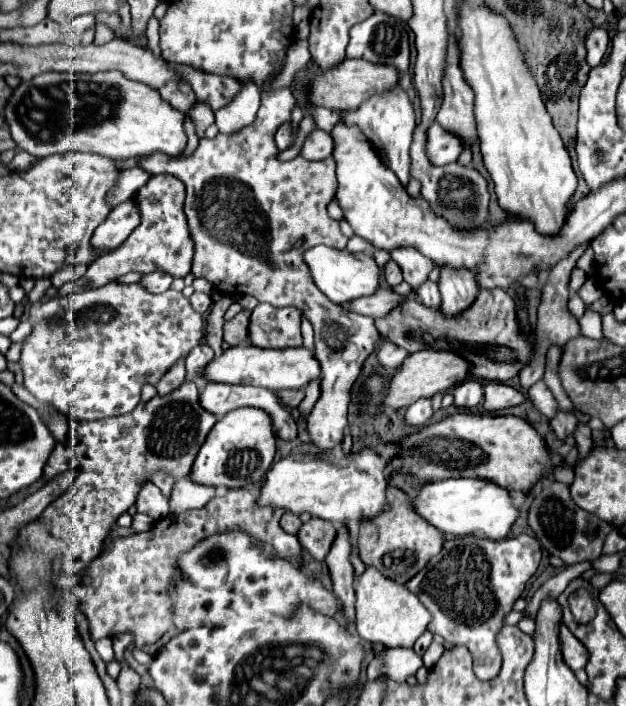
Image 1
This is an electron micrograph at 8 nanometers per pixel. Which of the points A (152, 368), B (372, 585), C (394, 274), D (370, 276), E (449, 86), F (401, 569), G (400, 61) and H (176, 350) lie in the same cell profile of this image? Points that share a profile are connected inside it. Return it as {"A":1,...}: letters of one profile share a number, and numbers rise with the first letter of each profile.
{"A":1,"B":2,"C":3,"D":4,"E":5,"F":6,"G":7,"H":1}

